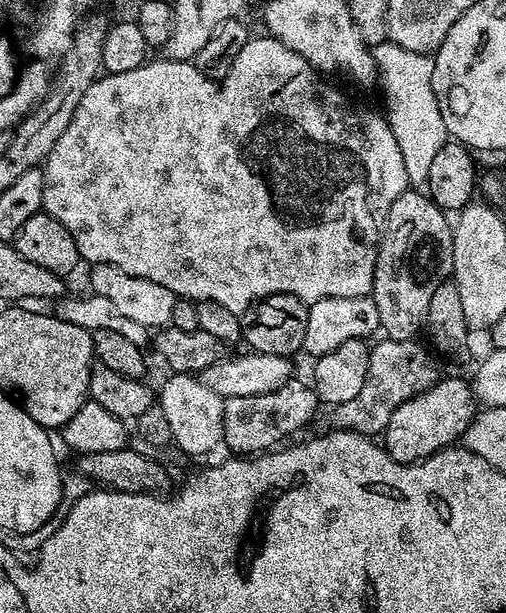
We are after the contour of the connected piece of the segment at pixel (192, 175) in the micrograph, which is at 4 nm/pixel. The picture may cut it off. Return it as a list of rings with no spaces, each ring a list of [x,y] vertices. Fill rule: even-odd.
[[[269,35],[251,36],[248,43],[244,43],[240,55],[236,55],[236,63],[228,71],[228,75],[221,79],[215,79],[206,76],[197,64],[190,61],[172,61],[161,59],[162,61],[147,60],[145,65],[136,67],[136,71],[120,71],[119,73],[106,73],[99,76],[96,81],[88,87],[84,97],[80,100],[80,105],[76,107],[74,118],[68,127],[65,128],[63,135],[57,139],[56,145],[52,147],[51,153],[47,155],[44,162],[44,199],[42,200],[42,209],[48,215],[52,215],[76,239],[79,258],[83,262],[90,261],[91,266],[96,265],[115,265],[120,267],[120,271],[128,271],[128,275],[140,275],[140,279],[152,279],[152,283],[160,283],[160,287],[168,287],[174,296],[179,299],[189,299],[195,303],[200,301],[215,301],[228,311],[236,314],[244,314],[248,307],[261,297],[271,297],[277,293],[290,293],[294,297],[307,303],[319,301],[325,297],[368,297],[374,291],[374,268],[378,266],[378,246],[382,243],[382,234],[386,228],[386,220],[390,214],[392,203],[402,193],[407,192],[408,182],[406,172],[404,171],[404,158],[400,155],[400,143],[396,143],[396,135],[392,131],[389,120],[382,117],[374,109],[365,109],[362,105],[353,105],[340,90],[334,85],[329,85],[325,76],[319,75],[313,68],[307,67],[306,60],[296,51],[289,49],[284,43],[280,43],[274,37]]]

